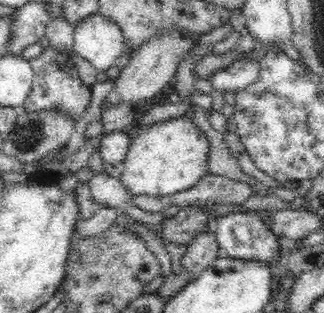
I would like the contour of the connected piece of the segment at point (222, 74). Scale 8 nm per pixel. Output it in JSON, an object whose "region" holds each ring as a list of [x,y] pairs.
{"region":[[[235,60],[230,66],[217,70],[210,77],[213,89],[233,93],[247,89],[259,77],[258,60]]]}

